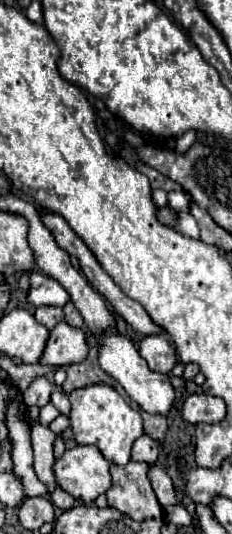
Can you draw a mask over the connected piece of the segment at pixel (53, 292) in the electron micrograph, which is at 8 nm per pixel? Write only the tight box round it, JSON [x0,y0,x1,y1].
[26,271,70,307]

